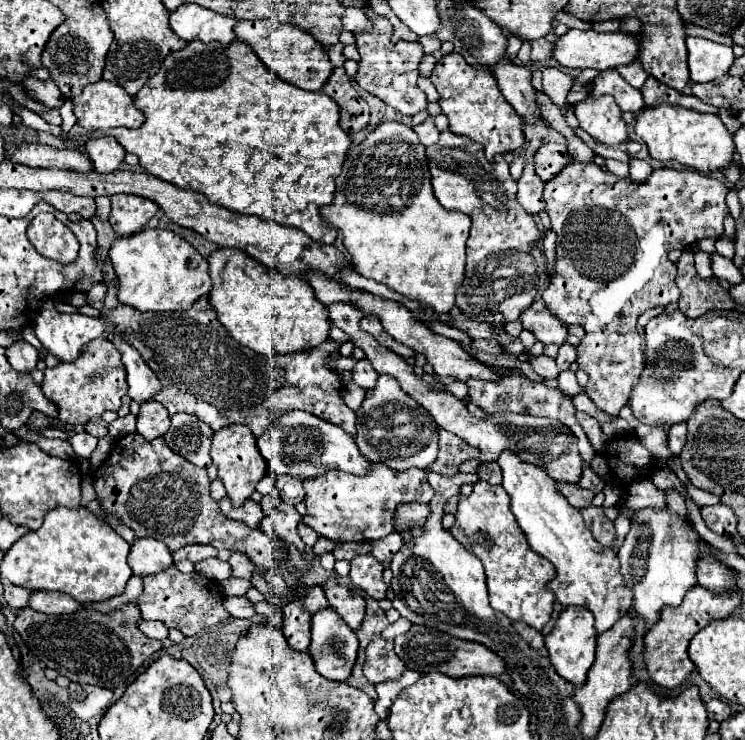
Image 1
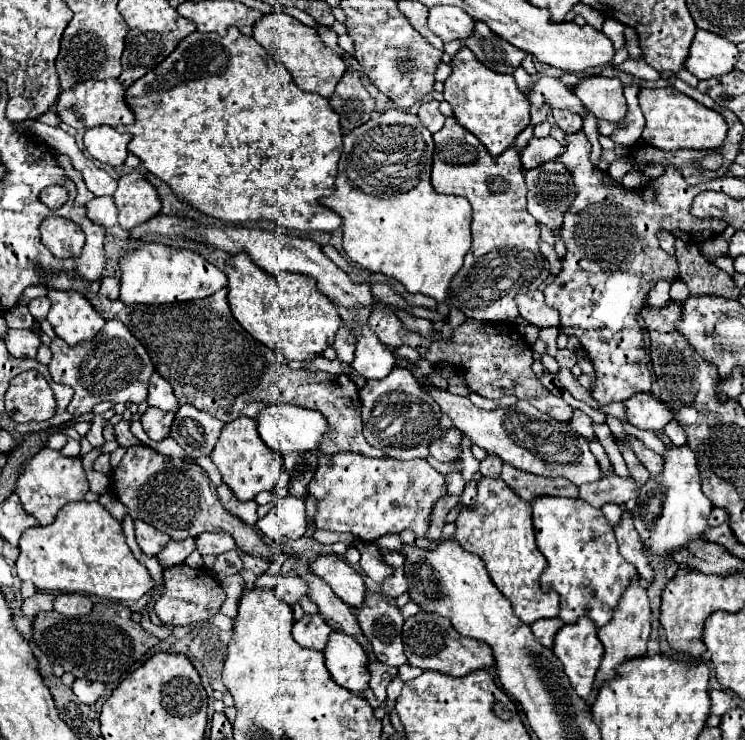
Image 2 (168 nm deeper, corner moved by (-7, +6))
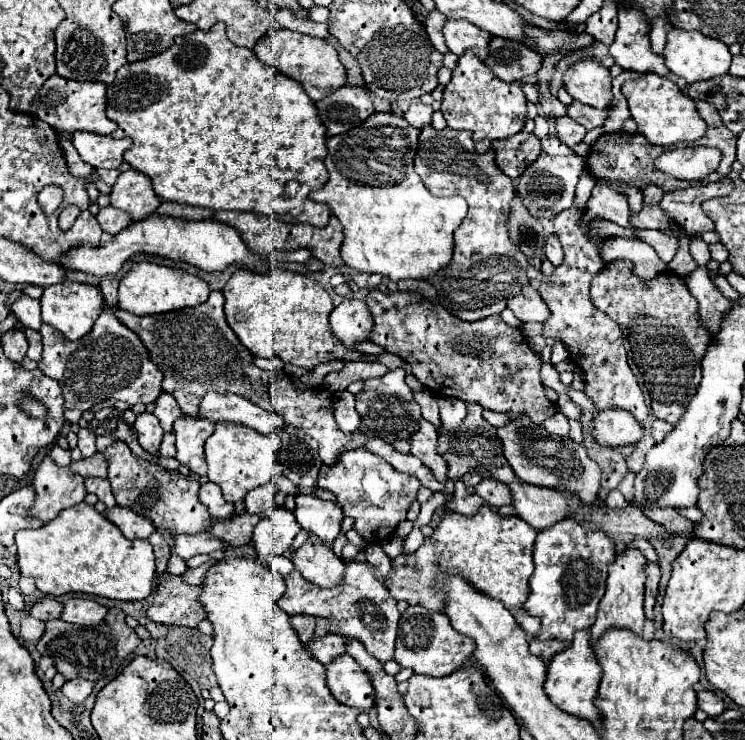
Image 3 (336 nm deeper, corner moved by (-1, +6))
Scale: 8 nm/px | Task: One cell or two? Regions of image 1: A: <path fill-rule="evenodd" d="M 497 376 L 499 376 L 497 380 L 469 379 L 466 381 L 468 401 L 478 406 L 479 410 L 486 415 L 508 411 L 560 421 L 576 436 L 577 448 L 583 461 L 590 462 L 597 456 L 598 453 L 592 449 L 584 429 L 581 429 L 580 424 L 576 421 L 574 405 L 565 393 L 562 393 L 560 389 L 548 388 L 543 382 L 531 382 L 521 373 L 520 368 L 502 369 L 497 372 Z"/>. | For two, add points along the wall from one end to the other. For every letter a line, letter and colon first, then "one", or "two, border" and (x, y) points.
A: one

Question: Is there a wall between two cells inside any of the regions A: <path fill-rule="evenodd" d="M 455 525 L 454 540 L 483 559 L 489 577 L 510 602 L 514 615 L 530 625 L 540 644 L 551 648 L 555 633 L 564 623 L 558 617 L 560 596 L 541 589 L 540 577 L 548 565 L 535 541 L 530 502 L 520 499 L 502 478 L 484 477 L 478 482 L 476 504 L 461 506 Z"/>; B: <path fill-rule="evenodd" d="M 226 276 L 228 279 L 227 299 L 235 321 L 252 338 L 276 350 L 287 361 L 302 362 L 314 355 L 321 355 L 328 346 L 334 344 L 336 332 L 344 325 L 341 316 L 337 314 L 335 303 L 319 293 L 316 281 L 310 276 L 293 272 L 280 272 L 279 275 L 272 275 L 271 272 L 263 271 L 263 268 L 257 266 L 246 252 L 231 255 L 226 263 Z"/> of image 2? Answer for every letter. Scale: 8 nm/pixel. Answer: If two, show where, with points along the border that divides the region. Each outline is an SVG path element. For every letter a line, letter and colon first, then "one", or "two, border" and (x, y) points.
A: two, border (557, 617), (539, 618), (530, 625)
B: one

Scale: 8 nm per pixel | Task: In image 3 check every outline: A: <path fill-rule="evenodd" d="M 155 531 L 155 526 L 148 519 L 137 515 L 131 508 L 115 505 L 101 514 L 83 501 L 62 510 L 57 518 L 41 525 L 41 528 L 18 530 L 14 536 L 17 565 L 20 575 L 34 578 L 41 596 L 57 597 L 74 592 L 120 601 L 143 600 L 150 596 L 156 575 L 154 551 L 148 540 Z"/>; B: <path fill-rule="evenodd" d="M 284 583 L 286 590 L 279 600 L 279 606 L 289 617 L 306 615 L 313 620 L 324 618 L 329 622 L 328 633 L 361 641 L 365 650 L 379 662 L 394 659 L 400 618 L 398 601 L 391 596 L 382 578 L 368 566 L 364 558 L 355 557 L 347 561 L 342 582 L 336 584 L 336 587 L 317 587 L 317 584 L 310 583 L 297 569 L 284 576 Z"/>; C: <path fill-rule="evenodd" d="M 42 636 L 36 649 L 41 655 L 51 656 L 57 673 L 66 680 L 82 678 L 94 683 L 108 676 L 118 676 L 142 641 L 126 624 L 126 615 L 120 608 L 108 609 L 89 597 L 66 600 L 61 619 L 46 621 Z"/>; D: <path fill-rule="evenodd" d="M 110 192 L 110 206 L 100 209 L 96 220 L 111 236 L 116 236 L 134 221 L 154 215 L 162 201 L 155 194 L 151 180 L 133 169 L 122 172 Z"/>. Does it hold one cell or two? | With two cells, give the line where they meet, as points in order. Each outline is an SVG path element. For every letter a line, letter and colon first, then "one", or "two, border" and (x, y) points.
A: two, border (104, 514), (129, 539), (147, 539)
B: one
C: two, border (108, 609), (102, 622), (95, 626), (76, 625), (61, 619)
D: two, border (110, 205), (126, 211), (133, 221)

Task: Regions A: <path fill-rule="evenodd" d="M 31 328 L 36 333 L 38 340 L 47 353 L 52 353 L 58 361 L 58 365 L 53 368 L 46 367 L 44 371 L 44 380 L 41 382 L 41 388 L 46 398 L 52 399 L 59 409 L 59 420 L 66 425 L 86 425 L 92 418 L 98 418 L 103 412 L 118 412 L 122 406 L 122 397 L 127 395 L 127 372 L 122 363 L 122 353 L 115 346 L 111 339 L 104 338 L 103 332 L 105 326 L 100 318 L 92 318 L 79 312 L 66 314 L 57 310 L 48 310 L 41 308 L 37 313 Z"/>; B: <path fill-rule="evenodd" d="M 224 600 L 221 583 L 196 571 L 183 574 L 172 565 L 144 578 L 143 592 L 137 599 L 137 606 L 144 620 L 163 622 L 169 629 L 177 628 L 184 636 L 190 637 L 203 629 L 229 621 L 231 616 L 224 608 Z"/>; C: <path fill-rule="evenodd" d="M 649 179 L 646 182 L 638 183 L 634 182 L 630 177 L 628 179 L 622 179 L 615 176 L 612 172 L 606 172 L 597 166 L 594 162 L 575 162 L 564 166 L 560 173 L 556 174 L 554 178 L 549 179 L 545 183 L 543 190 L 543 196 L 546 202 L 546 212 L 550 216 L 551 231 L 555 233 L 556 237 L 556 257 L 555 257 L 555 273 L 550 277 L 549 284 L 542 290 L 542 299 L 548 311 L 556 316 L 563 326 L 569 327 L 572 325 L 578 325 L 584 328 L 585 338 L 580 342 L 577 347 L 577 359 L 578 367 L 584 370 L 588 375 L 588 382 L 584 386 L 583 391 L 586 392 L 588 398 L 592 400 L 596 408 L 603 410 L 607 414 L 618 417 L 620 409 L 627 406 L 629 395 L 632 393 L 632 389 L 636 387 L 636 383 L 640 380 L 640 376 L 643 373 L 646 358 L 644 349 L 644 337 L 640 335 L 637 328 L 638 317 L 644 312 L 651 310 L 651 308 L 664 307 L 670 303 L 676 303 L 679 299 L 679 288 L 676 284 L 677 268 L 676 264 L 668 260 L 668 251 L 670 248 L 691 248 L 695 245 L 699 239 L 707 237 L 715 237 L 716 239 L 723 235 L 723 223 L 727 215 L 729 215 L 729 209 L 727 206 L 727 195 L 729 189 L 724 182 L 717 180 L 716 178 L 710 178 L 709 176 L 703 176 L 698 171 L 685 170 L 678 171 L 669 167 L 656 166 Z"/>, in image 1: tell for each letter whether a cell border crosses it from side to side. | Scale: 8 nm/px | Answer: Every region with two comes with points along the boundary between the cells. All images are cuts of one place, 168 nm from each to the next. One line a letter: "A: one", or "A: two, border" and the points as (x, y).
A: two, border (102, 336), (99, 335), (90, 340), (71, 361), (59, 361)
B: one
C: one

